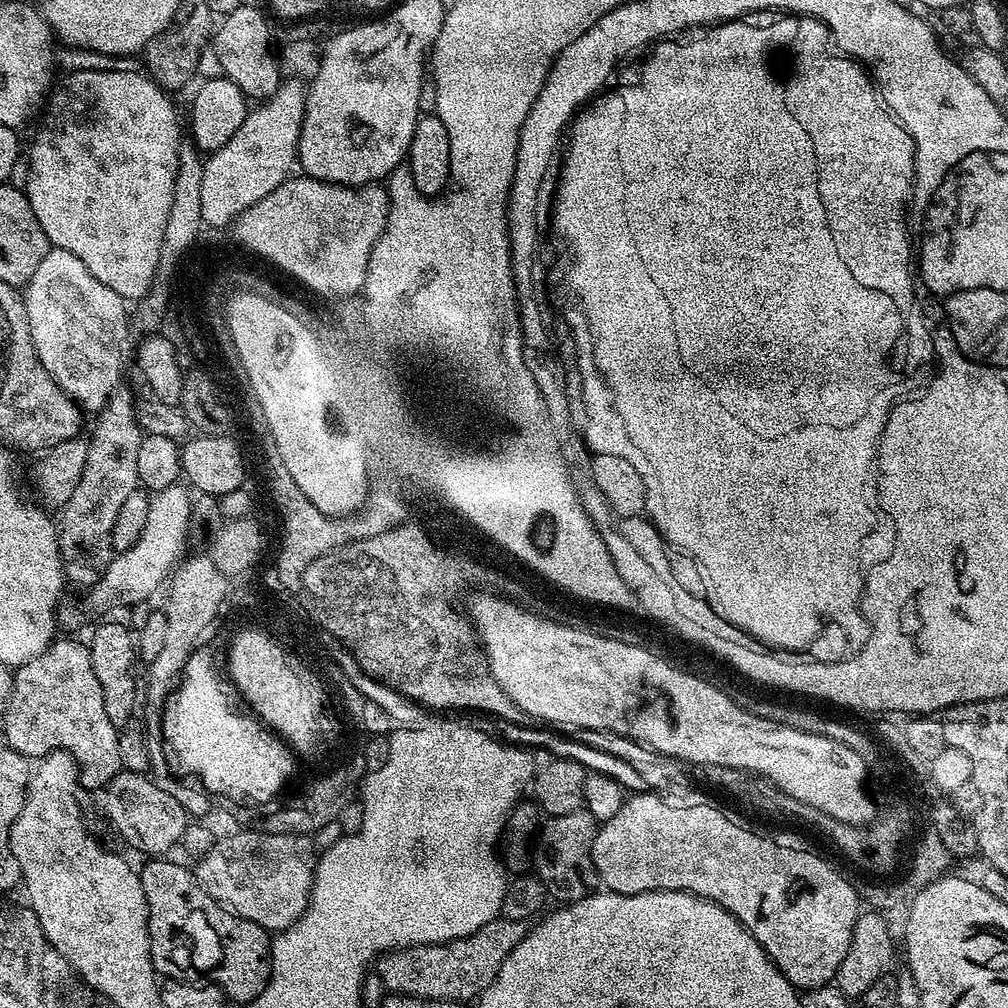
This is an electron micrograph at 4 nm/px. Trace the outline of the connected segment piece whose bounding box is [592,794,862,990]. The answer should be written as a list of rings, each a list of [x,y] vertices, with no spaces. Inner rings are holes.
[[[632,794],[625,799],[622,810],[614,814],[614,818],[603,821],[596,829],[594,838],[594,866],[599,883],[607,891],[618,894],[642,894],[643,892],[692,892],[704,900],[713,900],[721,904],[725,910],[747,930],[753,938],[766,950],[766,954],[776,963],[776,969],[785,976],[797,990],[823,988],[831,985],[836,978],[838,966],[842,966],[842,958],[846,958],[846,950],[850,950],[850,938],[854,938],[854,926],[862,911],[862,903],[857,892],[857,885],[851,884],[832,864],[827,864],[820,856],[807,852],[804,848],[787,848],[776,840],[767,840],[740,824],[735,824],[724,812],[711,808],[708,804],[688,804],[679,808],[676,804],[667,804],[665,797],[660,794]]]

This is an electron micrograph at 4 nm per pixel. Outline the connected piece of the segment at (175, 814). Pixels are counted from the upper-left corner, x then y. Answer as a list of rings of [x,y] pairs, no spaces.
[[[128,769],[119,772],[104,790],[106,814],[115,830],[146,856],[162,856],[181,843],[190,820],[176,798],[162,790],[149,775]]]

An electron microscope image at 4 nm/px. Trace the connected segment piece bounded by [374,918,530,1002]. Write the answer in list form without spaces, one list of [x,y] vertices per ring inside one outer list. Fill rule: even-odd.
[[[497,918],[486,922],[482,930],[474,930],[466,938],[445,944],[419,944],[413,948],[393,948],[375,961],[374,972],[384,979],[389,993],[417,996],[423,1000],[475,1001],[494,982],[502,962],[526,938],[530,924],[526,920]]]

